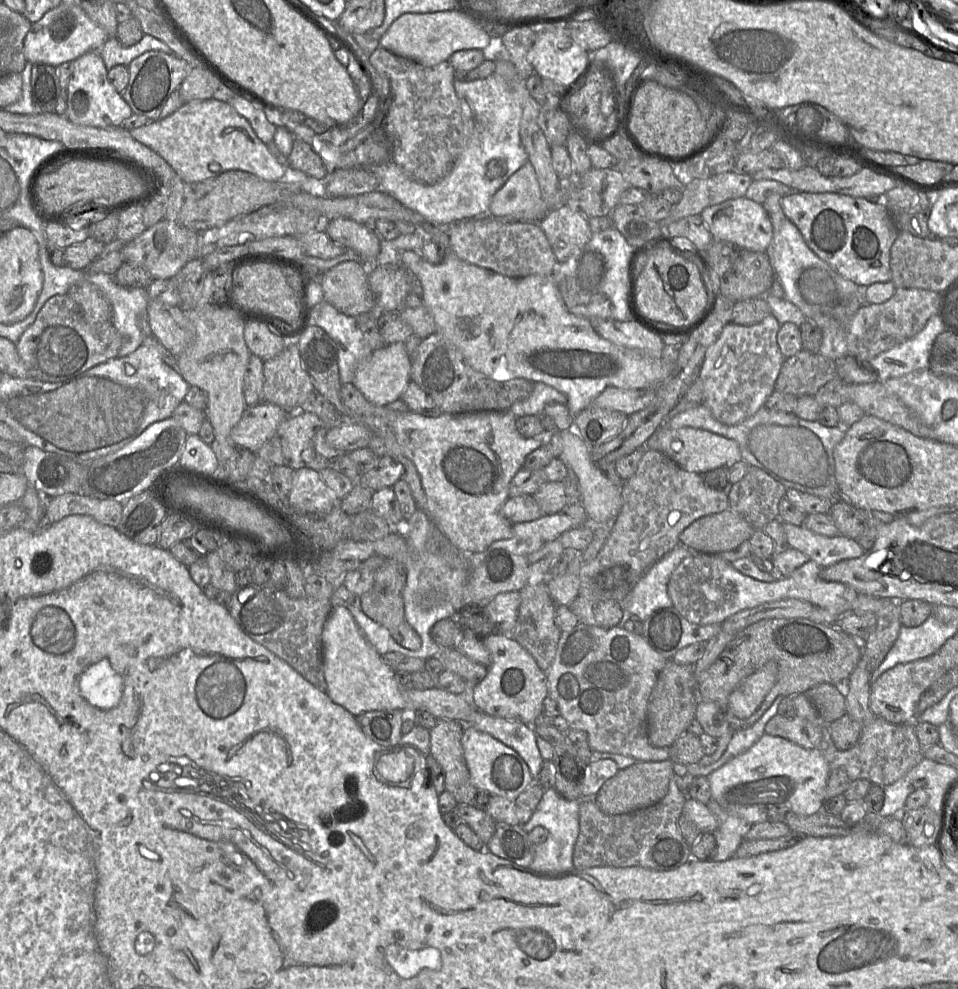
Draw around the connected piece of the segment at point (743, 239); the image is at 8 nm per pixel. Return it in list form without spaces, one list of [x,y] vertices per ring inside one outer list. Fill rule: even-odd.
[[[745,197],[709,206],[699,215],[715,240],[730,242],[752,252],[767,252],[772,242],[773,228],[767,212],[762,205]]]

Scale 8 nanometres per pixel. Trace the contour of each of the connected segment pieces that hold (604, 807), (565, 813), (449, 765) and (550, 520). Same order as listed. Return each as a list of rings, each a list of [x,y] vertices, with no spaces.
[[[670,759],[660,762],[637,761],[607,780],[594,797],[597,806],[608,815],[619,815],[646,809],[660,802],[668,793],[669,782],[674,773]]]
[[[549,788],[544,791],[543,796],[529,821],[521,827],[525,832],[529,833],[533,828],[542,826],[548,831],[548,838],[545,842],[533,845],[533,860],[529,867],[539,873],[562,873],[574,868],[573,851],[579,834],[579,802],[581,798],[576,800],[566,800],[562,798],[554,789]]]
[[[439,719],[437,725],[430,729],[430,755],[441,765],[444,771],[445,790],[453,795],[458,804],[470,804],[478,789],[472,784],[463,755],[463,724],[451,719]]]
[[[564,511],[558,512],[558,513],[555,513],[555,514],[543,515],[542,517],[540,517],[540,518],[538,518],[538,519],[536,519],[536,520],[530,521],[530,522],[517,523],[517,524],[512,525],[512,533],[513,533],[513,535],[512,535],[511,538],[509,538],[509,539],[502,539],[502,540],[497,540],[497,541],[493,542],[485,551],[483,551],[483,552],[478,552],[478,553],[472,553],[472,554],[468,554],[468,555],[469,555],[469,556],[474,556],[474,555],[477,556],[477,555],[482,554],[482,553],[484,553],[484,552],[486,552],[486,551],[496,551],[496,550],[503,550],[503,551],[506,551],[507,553],[511,553],[511,554],[515,554],[515,555],[527,555],[527,554],[536,552],[536,551],[539,550],[544,544],[546,544],[546,543],[548,543],[548,542],[550,542],[550,541],[553,541],[553,540],[557,539],[557,538],[559,538],[559,537],[561,536],[561,534],[563,534],[564,532],[566,532],[566,531],[568,531],[568,530],[570,530],[570,529],[572,529],[572,528],[574,528],[574,527],[577,527],[577,526],[580,526],[580,525],[576,525],[575,522],[571,519],[571,517],[568,516]]]

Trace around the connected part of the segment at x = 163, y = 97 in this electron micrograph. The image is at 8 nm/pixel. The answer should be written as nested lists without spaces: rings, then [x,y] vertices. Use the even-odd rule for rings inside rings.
[[[147,51],[136,57],[127,66],[129,83],[121,93],[133,114],[144,115],[150,121],[157,120],[169,96],[181,85],[193,69],[185,60],[160,51]]]

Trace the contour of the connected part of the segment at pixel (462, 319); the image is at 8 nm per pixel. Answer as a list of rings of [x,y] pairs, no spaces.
[[[432,233],[427,241],[437,242],[445,260],[437,265],[427,262],[418,252],[405,251],[400,256],[391,241],[381,239],[376,259],[379,265],[402,264],[422,285],[422,302],[432,314],[436,330],[451,341],[465,361],[488,378],[504,382],[523,378],[549,385],[567,397],[567,407],[575,416],[608,388],[645,389],[662,384],[672,373],[677,360],[677,346],[664,347],[660,359],[650,358],[638,350],[619,346],[602,338],[584,317],[570,313],[562,300],[553,276],[528,275],[512,278],[460,260],[452,251],[448,233]]]

